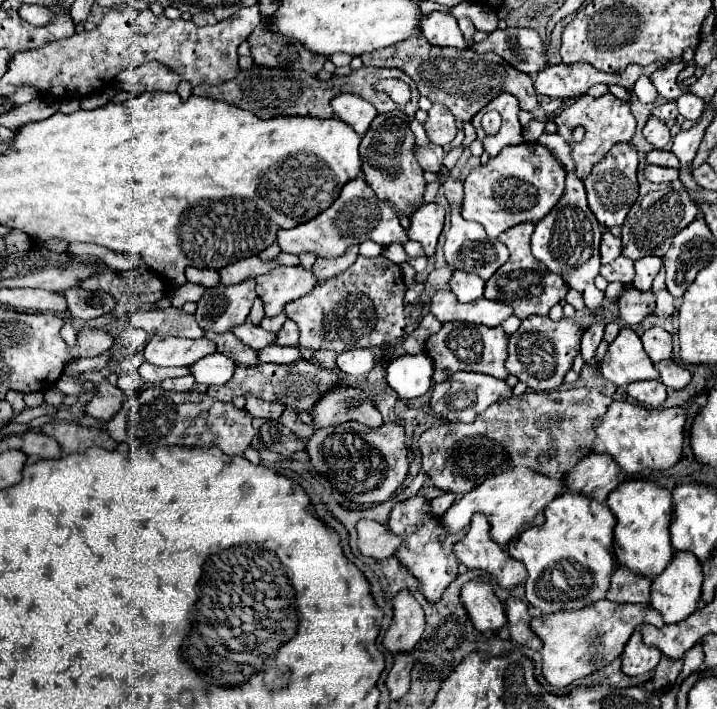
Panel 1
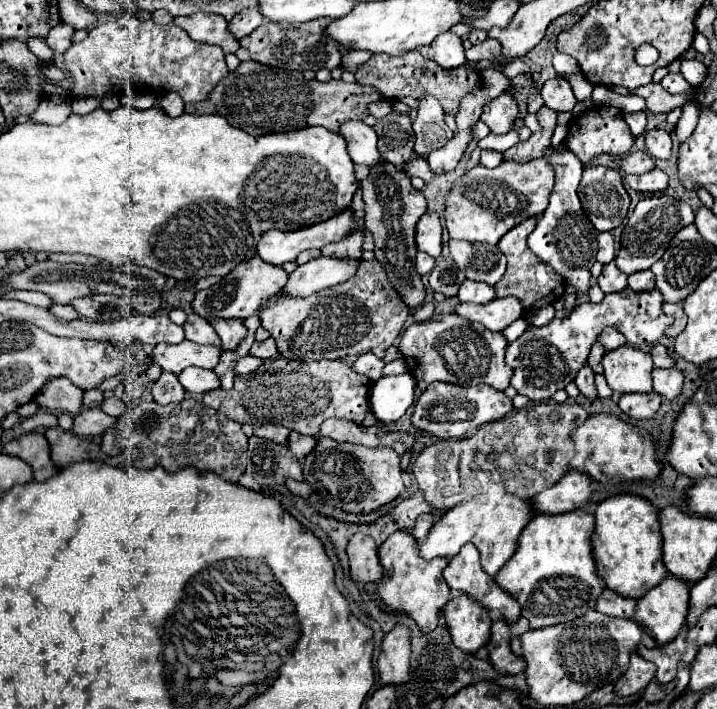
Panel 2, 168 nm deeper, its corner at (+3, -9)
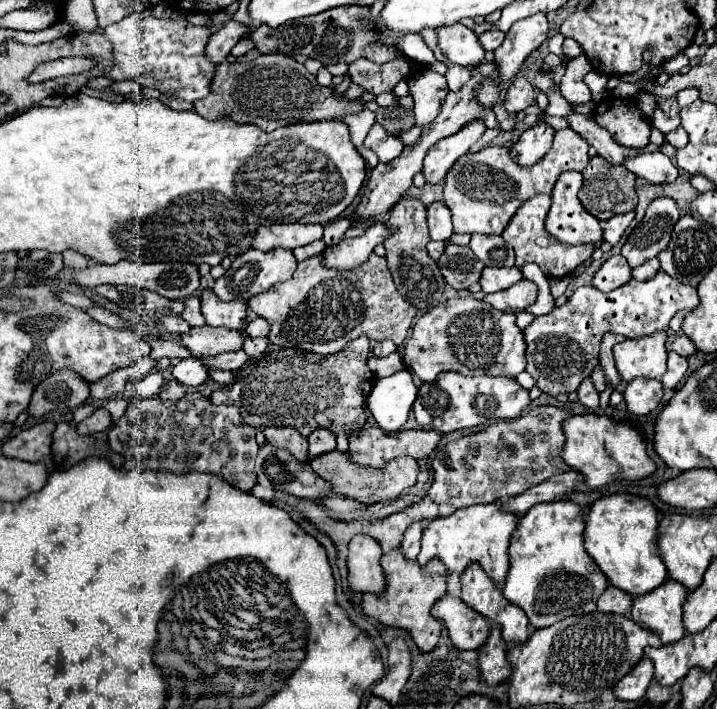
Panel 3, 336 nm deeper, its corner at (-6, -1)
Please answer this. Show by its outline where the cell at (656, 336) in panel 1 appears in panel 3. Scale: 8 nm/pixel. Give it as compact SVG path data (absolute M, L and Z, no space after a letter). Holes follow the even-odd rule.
M669 336L669 340L667 340L667 352L677 352L687 358L695 350L697 350L695 344L687 336Z

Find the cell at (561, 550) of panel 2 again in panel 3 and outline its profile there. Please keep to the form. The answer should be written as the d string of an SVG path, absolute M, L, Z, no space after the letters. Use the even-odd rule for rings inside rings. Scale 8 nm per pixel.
M555 500L533 506L511 538L511 568L503 586L503 596L525 610L531 626L545 628L571 614L597 610L597 600L609 586L607 576L585 550L585 508L573 500Z

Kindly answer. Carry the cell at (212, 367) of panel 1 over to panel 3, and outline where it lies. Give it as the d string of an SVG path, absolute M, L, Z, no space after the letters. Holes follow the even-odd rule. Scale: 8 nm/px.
M187 358L187 360L181 360L177 366L173 366L173 376L181 384L197 388L209 380L209 368L197 358Z

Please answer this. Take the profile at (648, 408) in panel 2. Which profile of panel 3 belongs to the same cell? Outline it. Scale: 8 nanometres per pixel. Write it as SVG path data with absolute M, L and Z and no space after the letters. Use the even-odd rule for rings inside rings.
M637 378L635 382L627 384L623 396L627 402L627 410L631 414L649 414L661 404L661 382L651 378Z

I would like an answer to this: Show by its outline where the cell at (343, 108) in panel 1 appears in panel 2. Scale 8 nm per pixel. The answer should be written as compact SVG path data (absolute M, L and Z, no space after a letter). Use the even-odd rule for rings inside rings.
M346 122L340 126L340 134L348 142L348 154L354 164L364 164L370 168L374 166L374 162L382 162L376 146L378 136L364 122Z

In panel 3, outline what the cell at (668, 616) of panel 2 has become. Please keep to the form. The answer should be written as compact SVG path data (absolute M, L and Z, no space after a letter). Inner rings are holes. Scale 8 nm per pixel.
M663 582L659 588L633 598L631 618L641 626L661 636L663 644L679 642L685 636L683 604L687 600L687 588L679 582Z

